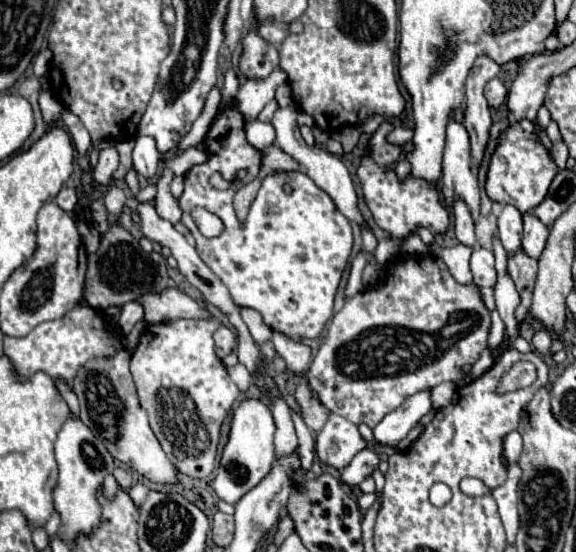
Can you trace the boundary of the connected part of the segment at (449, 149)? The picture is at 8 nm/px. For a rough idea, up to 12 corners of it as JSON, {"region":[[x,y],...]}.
{"region":[[450,114],[442,194],[460,196],[472,218],[480,208],[478,178],[470,164],[464,124]]}

